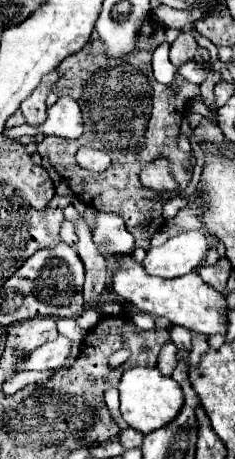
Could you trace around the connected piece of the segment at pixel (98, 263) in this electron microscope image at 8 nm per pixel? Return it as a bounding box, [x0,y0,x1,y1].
[72,198,108,304]

